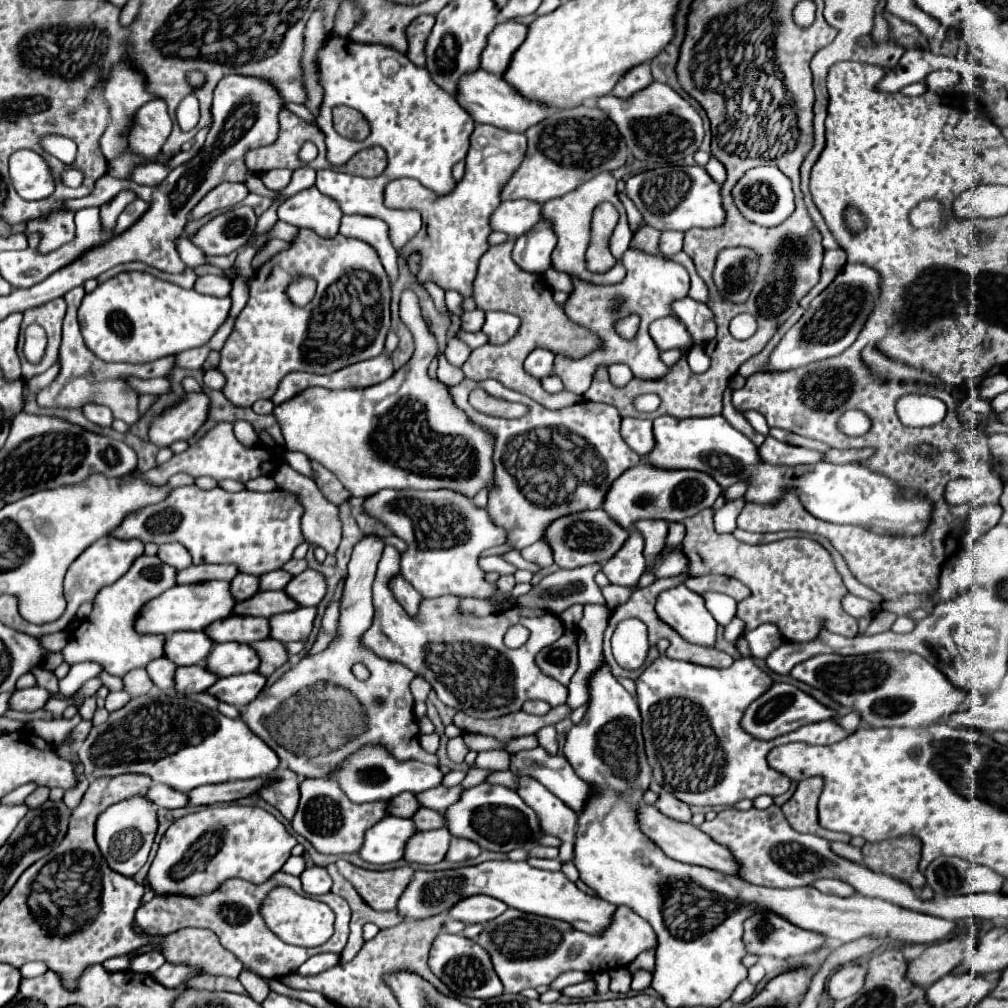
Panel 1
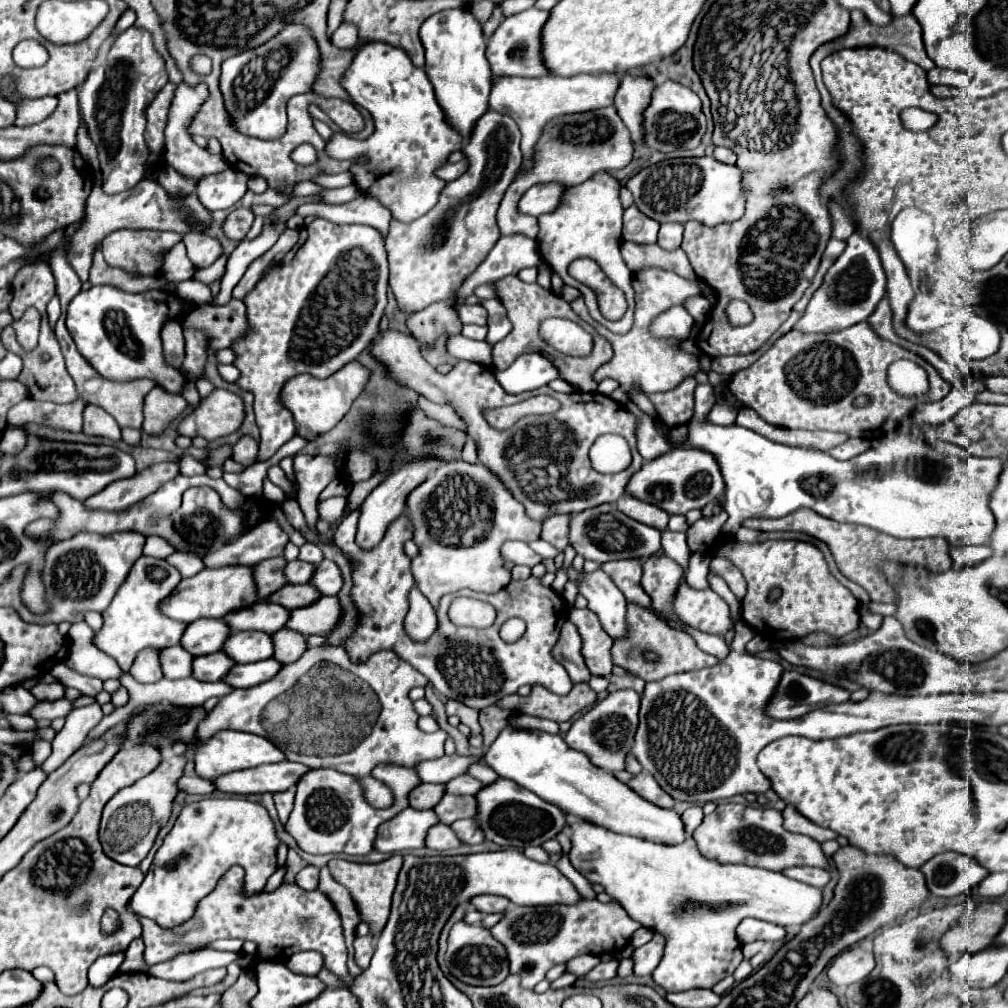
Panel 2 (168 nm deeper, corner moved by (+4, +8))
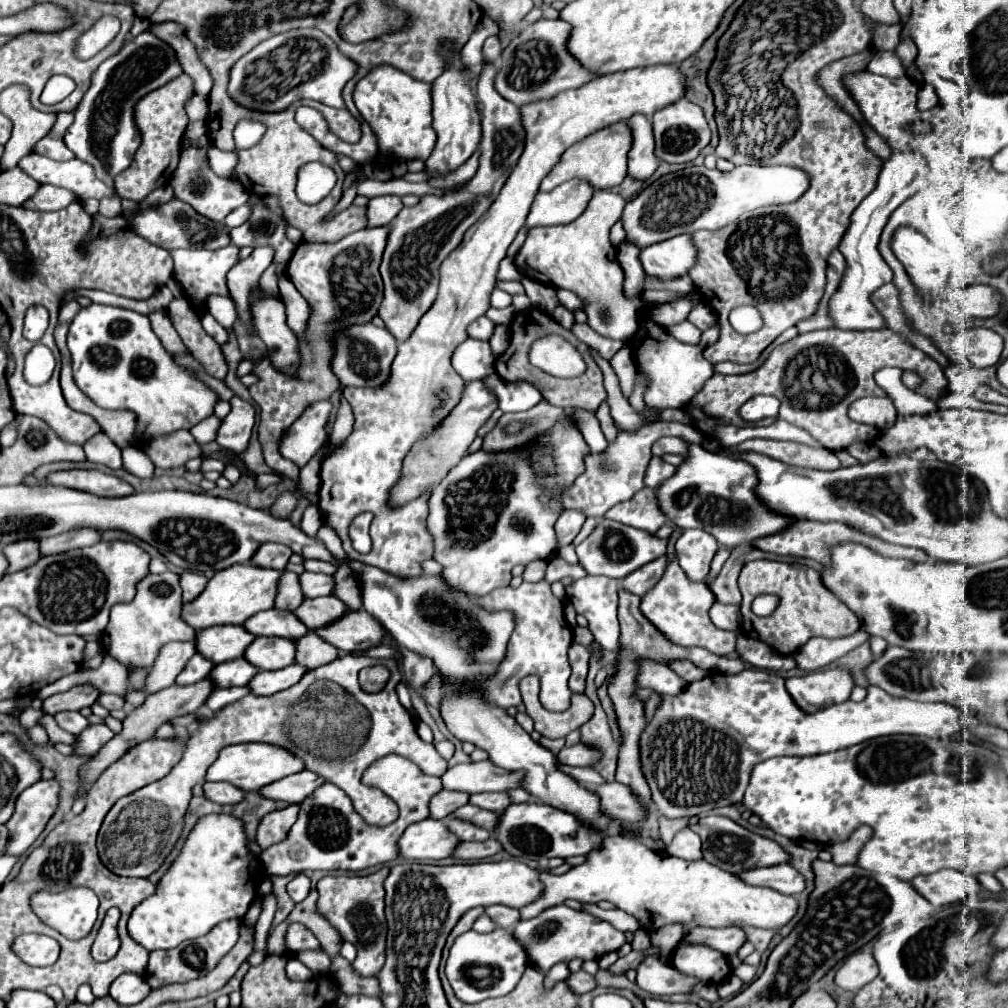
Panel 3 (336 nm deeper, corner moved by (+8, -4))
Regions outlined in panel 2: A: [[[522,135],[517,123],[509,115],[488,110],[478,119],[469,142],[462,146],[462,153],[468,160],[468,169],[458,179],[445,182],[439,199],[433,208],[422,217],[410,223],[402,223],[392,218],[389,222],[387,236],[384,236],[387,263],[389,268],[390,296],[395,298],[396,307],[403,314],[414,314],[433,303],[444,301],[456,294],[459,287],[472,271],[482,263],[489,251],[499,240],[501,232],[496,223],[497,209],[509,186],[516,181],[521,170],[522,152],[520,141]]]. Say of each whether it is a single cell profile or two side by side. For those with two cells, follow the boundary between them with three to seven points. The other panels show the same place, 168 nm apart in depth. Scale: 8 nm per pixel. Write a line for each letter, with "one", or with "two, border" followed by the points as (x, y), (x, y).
A: one

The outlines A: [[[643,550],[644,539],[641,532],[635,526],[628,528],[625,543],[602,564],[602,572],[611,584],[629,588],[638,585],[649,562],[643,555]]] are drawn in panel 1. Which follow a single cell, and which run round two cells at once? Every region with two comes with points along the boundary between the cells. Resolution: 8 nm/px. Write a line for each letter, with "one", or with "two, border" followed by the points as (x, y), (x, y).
A: one

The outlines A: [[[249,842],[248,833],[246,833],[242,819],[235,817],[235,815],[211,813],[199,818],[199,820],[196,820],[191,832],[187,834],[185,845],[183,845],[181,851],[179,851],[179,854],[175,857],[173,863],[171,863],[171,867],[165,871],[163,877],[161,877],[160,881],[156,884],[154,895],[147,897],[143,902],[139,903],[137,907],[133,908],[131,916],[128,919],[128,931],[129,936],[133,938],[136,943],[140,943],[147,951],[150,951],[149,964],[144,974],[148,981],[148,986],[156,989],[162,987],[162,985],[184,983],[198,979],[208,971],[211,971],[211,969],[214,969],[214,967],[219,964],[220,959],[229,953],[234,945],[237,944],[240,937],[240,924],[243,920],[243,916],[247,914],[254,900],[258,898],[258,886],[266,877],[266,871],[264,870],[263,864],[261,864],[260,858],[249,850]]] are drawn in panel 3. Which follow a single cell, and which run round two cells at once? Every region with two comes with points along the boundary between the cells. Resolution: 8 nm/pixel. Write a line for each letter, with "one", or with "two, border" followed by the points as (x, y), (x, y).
A: two, border (240, 921), (235, 917), (227, 918), (201, 936), (183, 940), (172, 948), (150, 952)

